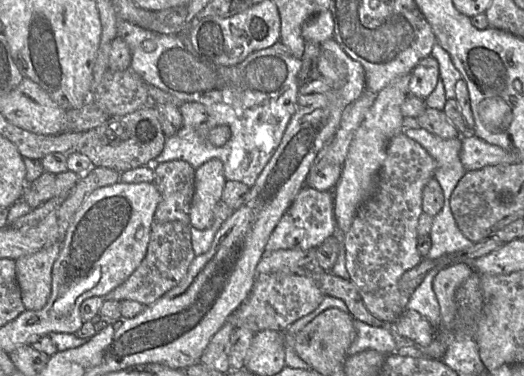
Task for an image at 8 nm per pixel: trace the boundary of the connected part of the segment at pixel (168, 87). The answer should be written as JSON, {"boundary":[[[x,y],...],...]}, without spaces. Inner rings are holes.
{"boundary":[[[124,20],[117,21],[117,37],[123,39],[131,51],[130,68],[146,83],[173,95],[180,103],[200,103],[207,110],[205,122],[197,127],[183,125],[174,136],[166,139],[161,154],[145,166],[154,168],[160,163],[182,160],[196,170],[205,162],[216,158],[223,163],[226,180],[239,181],[251,188],[279,146],[290,119],[298,109],[298,75],[302,59],[294,56],[279,40],[268,48],[250,54],[237,65],[222,66],[198,53],[187,33],[162,34]],[[219,125],[227,125],[231,130],[231,137],[225,145],[216,147],[208,141],[207,134],[210,129]]]}

